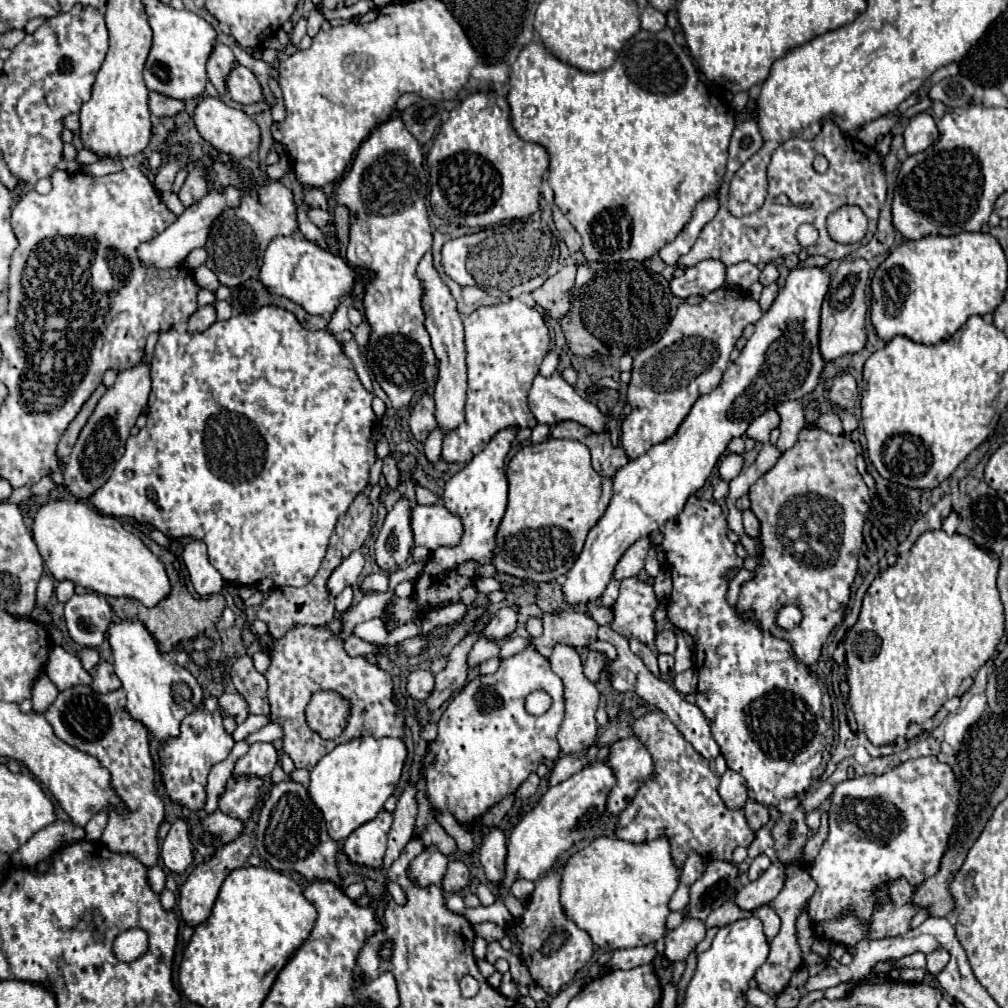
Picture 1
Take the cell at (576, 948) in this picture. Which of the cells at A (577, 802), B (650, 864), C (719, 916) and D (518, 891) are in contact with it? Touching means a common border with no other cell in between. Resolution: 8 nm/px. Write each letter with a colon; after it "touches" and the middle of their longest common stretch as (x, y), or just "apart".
A: touches (543, 874)
B: touches (570, 917)
C: apart
D: touches (532, 891)

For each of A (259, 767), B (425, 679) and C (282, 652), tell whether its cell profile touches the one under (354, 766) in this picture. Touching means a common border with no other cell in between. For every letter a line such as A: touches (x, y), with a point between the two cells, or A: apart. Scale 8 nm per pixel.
A: apart
B: apart
C: touches (349, 741)

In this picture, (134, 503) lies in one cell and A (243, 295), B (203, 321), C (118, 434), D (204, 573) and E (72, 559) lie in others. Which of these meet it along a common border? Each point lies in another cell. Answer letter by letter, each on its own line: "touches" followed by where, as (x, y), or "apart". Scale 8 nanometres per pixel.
A: touches (279, 307)
B: touches (200, 331)
C: touches (113, 469)
D: touches (208, 557)
E: touches (101, 512)

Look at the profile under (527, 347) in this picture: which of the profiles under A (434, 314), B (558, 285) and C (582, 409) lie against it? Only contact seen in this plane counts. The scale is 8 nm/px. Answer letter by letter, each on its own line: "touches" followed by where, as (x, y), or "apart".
A: touches (466, 377)
B: touches (541, 309)
C: touches (528, 401)

